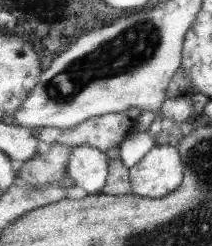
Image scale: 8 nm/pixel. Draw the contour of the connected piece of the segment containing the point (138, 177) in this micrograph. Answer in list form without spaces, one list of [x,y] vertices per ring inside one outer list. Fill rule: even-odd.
[[[155,146],[131,169],[133,193],[163,198],[176,191],[185,178],[185,162],[179,147]]]

